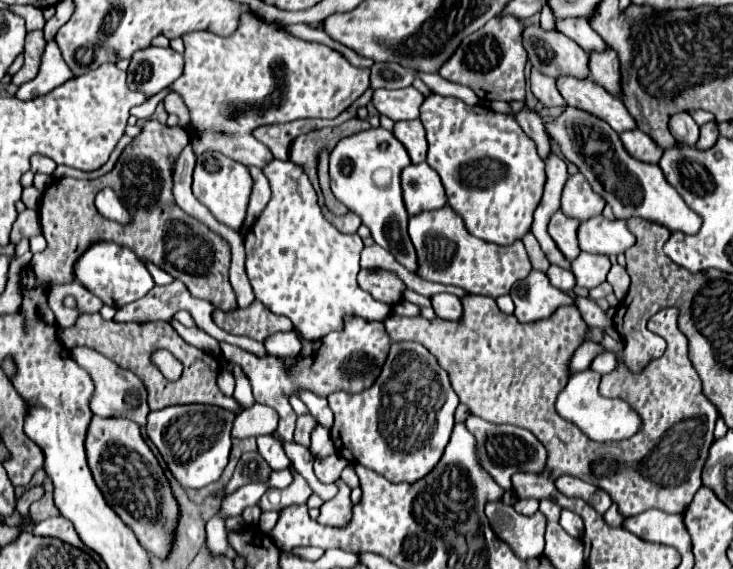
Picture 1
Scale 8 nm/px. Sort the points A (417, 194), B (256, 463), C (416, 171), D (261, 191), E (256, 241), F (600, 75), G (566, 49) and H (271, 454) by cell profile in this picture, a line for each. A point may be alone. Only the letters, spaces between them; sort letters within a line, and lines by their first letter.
A C
B
D
E
F
G
H

